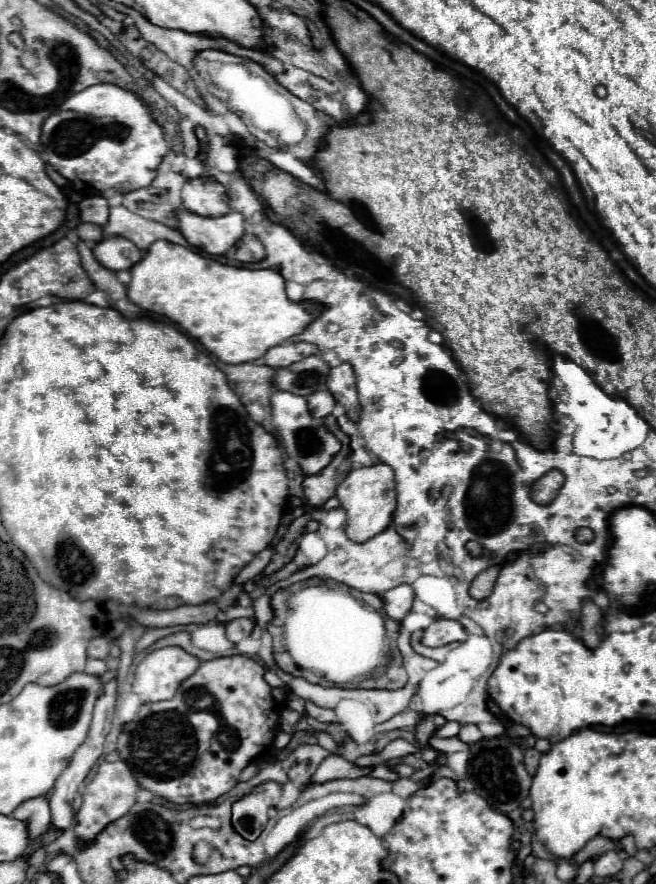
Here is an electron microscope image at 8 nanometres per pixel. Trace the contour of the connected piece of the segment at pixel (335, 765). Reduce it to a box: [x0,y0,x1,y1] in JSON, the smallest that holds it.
[311,755,373,783]

